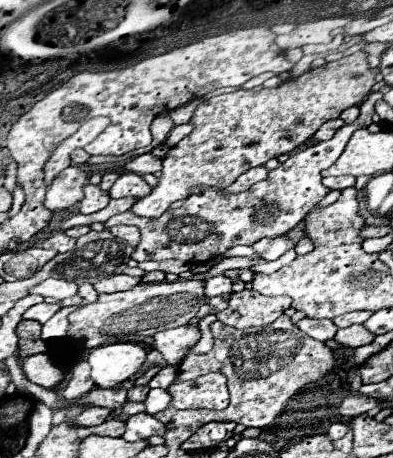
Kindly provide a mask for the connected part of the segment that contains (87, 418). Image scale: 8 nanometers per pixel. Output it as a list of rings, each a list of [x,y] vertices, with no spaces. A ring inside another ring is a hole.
[[[91,407],[91,409],[85,409],[79,417],[75,417],[75,419],[71,419],[75,425],[81,425],[81,427],[85,427],[85,425],[101,425],[109,415],[113,415],[115,411],[111,411],[111,409],[103,409],[103,407]]]

